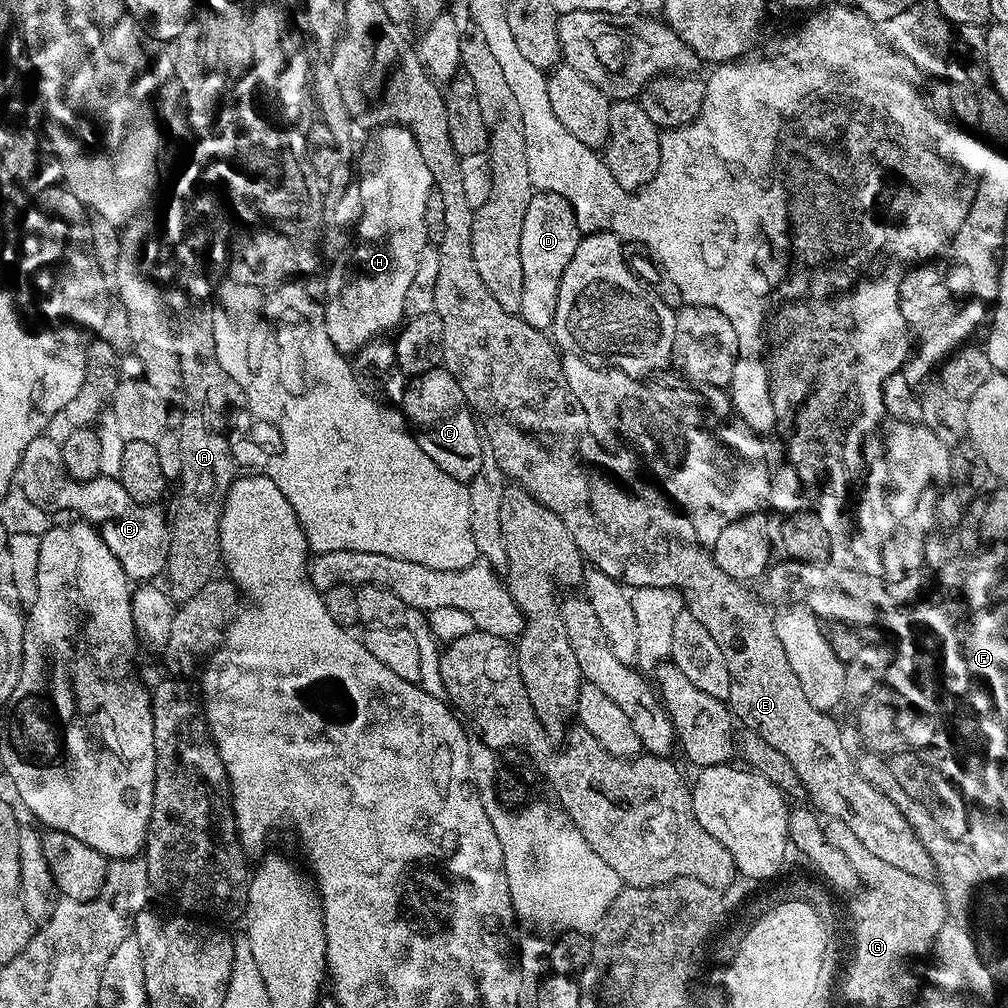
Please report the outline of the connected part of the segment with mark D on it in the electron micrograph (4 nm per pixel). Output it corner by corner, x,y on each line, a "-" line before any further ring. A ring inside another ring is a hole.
537,191
527,206
522,222
522,306
518,313
527,325
540,331
551,329
557,310
558,286
574,251
580,245
582,233
574,216
573,207
560,194

